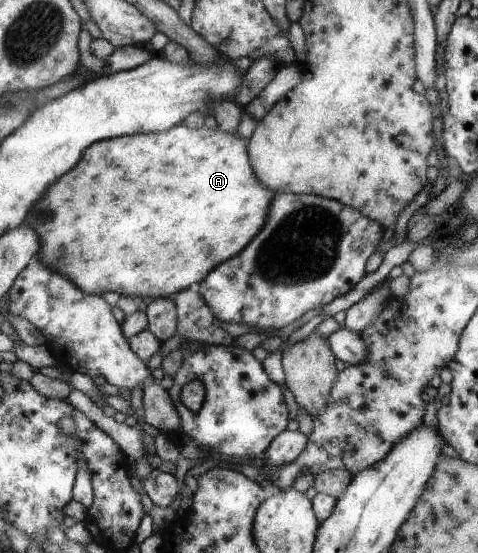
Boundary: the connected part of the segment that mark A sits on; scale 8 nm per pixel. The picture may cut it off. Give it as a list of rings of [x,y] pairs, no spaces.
[[[183,123],[179,124],[179,127],[173,127],[167,133],[141,133],[95,142],[92,146],[87,147],[87,151],[83,153],[83,159],[77,163],[77,167],[73,167],[67,175],[59,177],[47,189],[43,199],[39,199],[35,203],[35,207],[31,207],[31,211],[24,219],[24,223],[33,227],[41,239],[41,253],[38,253],[38,257],[41,257],[43,263],[47,267],[51,267],[54,272],[61,273],[61,275],[65,273],[65,277],[85,293],[98,296],[115,291],[120,296],[131,296],[138,300],[152,297],[154,300],[174,297],[180,291],[186,290],[194,284],[200,284],[217,265],[221,265],[229,257],[237,255],[251,243],[251,240],[265,225],[268,209],[272,199],[277,195],[259,181],[248,154],[248,145],[245,146],[241,139],[237,134],[224,132],[219,126],[215,130],[206,126],[189,129],[189,126]]]

